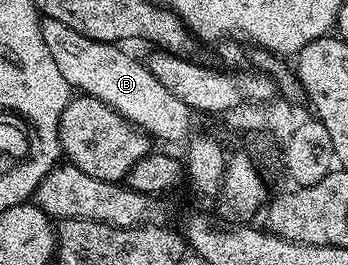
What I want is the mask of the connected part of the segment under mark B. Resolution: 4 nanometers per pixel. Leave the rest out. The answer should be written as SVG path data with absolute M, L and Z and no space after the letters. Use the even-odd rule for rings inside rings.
M47 19L42 20L42 37L44 46L48 46L48 54L52 54L54 68L64 74L71 89L96 97L155 139L178 142L191 135L193 109L161 85L149 65L134 58L124 50L125 47L87 38L64 26L64 22Z

